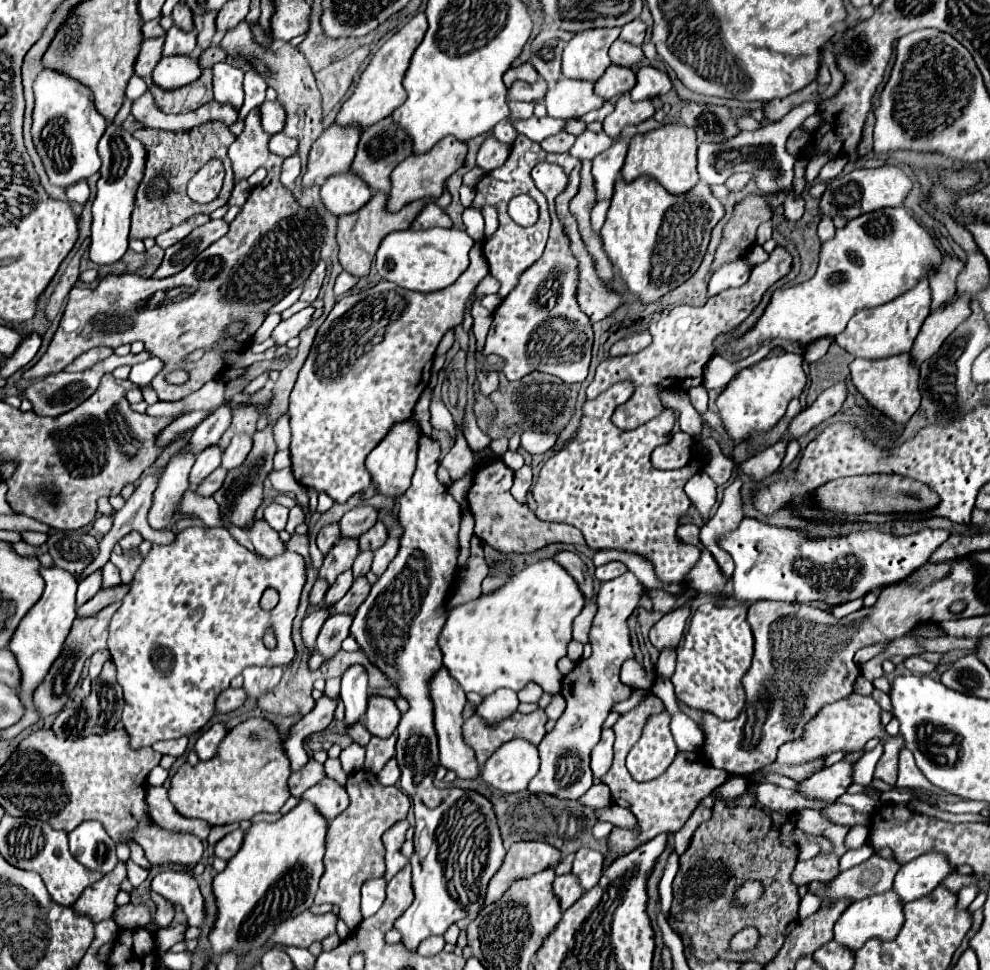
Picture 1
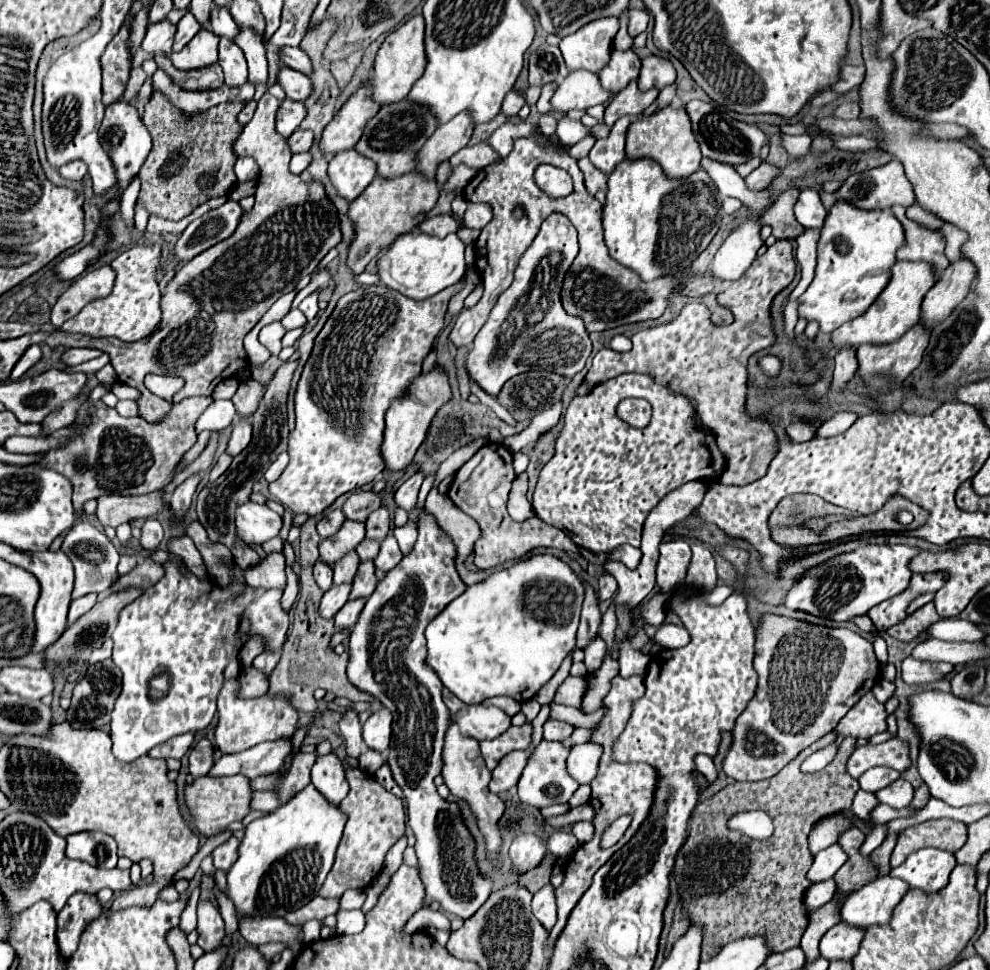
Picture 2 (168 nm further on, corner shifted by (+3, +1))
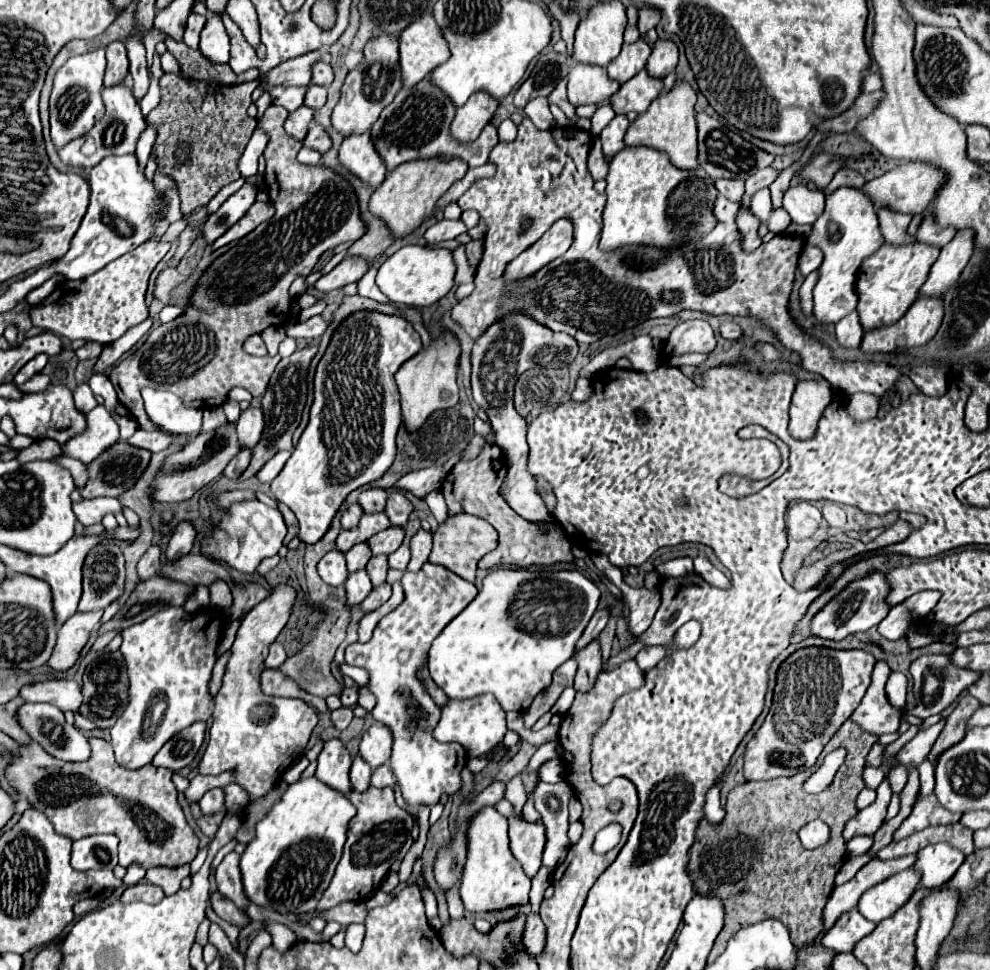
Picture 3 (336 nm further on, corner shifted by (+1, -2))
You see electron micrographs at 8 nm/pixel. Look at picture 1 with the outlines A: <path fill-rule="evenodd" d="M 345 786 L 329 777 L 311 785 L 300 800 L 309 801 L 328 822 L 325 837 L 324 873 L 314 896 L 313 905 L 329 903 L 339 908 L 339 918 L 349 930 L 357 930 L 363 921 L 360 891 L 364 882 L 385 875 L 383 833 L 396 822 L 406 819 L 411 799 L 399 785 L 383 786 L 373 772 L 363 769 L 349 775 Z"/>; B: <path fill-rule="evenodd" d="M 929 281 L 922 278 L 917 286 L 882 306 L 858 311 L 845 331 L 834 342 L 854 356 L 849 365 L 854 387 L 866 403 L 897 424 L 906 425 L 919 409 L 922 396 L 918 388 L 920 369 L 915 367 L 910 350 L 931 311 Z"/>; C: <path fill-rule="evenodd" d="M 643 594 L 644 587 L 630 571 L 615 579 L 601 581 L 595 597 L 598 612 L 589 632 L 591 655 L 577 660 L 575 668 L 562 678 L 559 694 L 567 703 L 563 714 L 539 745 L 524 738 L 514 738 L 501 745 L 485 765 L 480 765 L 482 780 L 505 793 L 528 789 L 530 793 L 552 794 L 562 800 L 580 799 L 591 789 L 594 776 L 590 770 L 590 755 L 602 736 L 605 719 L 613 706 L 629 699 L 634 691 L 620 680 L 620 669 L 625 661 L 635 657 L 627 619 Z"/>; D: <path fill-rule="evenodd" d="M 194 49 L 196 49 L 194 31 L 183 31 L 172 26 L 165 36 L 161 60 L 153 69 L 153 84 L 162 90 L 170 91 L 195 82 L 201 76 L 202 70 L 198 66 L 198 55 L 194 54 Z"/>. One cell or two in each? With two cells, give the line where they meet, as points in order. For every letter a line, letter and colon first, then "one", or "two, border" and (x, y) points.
A: two, border (344, 786), (349, 799), (348, 805), (328, 823)
B: two, border (909, 353), (900, 353), (878, 359), (854, 357)
C: two, border (538, 745), (539, 766), (528, 782), (528, 788)
D: two, border (193, 54), (173, 54), (162, 57)

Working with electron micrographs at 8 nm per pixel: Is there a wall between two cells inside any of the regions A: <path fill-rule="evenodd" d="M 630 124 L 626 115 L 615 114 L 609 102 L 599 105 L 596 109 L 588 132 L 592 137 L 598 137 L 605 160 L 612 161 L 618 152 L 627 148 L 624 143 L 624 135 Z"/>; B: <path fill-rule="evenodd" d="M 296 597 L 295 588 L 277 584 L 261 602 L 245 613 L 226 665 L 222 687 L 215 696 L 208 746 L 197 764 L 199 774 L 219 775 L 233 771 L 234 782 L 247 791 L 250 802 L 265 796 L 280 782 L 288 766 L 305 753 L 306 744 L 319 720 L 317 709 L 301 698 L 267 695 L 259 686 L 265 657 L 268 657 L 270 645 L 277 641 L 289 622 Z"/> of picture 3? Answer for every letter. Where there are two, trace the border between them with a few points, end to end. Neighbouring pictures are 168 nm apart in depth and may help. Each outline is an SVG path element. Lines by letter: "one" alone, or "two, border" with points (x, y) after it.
A: two, border (616, 115), (605, 126), (597, 136)
B: one

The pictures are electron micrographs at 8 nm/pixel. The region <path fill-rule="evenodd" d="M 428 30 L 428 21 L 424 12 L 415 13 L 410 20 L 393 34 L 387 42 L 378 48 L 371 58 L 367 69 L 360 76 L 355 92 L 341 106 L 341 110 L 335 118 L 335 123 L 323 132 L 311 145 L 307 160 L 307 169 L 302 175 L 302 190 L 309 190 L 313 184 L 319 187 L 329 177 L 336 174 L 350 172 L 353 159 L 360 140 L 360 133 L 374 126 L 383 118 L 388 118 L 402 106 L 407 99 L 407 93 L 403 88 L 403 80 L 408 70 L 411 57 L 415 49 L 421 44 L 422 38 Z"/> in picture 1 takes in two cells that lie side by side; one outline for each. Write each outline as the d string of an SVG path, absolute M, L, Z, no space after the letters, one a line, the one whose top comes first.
M424 12L415 13L410 20L401 27L396 34L393 34L387 42L378 48L371 58L367 69L360 76L355 92L341 106L341 110L335 118L335 124L341 127L358 125L361 132L374 126L383 118L388 118L402 106L407 99L407 93L403 88L403 80L408 70L411 57L415 49L421 44L422 38L428 30L428 21Z
M334 123L323 129L311 145L302 190L309 190L313 184L319 187L333 175L350 172L360 133L358 125L341 127Z

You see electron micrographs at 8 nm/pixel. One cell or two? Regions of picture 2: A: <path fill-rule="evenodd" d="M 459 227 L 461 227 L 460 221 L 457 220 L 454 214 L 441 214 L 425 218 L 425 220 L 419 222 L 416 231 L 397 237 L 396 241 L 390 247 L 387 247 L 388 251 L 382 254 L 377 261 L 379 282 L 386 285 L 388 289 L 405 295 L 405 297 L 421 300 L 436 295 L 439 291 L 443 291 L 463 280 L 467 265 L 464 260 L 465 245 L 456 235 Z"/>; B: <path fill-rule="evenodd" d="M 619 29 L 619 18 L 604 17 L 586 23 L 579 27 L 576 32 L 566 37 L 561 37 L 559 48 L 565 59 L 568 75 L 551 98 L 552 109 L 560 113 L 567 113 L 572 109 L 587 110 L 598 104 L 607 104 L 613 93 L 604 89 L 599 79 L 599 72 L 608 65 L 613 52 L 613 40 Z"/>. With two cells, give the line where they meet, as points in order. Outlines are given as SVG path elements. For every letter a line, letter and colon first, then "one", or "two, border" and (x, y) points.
A: two, border (417, 230), (439, 237), (450, 232), (455, 233)
B: two, border (569, 70), (581, 68), (598, 74)

